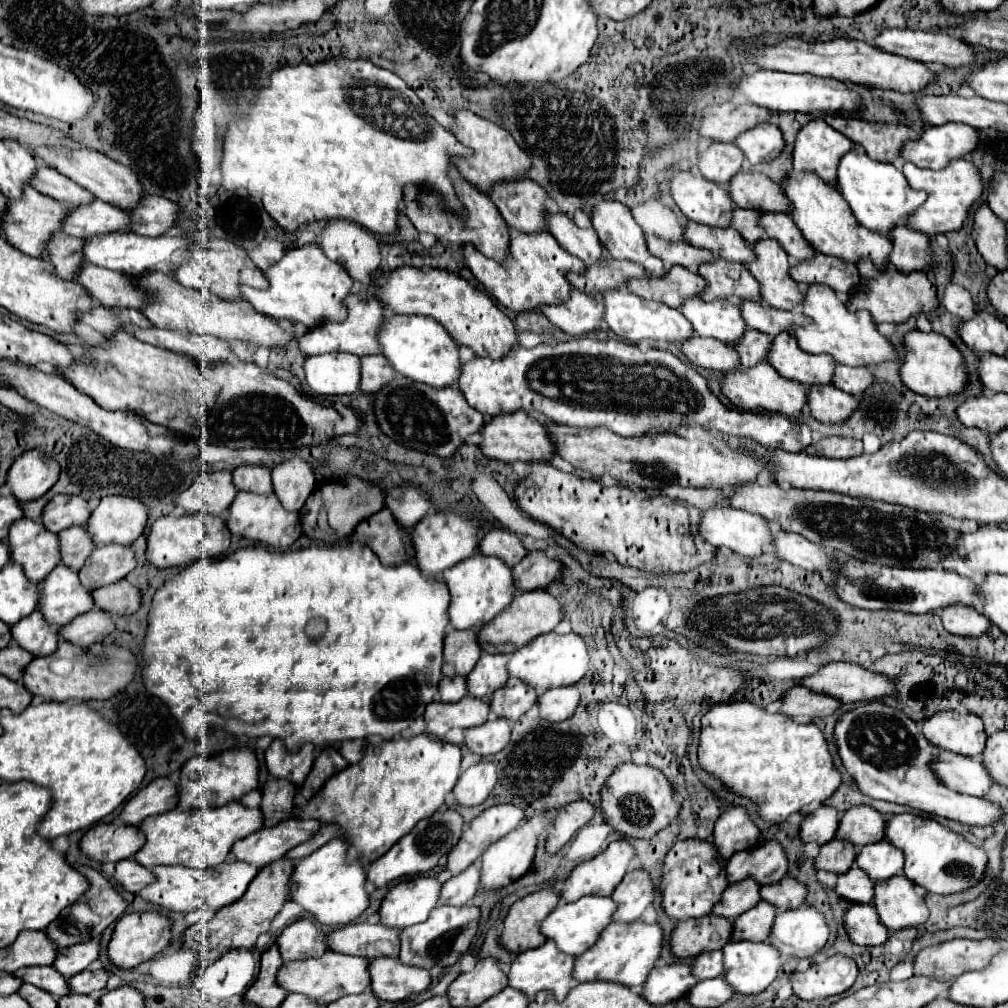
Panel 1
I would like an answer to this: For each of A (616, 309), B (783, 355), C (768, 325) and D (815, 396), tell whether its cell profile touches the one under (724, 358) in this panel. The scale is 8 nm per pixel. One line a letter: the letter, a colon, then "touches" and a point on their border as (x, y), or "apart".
A: touches (688, 338)
B: apart
C: apart
D: apart

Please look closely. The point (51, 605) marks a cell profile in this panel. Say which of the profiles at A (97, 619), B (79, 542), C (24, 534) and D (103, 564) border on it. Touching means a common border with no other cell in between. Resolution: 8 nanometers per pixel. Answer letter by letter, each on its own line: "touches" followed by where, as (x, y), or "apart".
A: touches (76, 616)
B: touches (68, 567)
C: touches (49, 572)
D: touches (82, 583)

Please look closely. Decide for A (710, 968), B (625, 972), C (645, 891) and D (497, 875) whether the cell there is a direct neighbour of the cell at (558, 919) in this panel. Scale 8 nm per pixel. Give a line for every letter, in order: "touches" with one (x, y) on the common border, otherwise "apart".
A: apart
B: touches (595, 942)
C: touches (616, 907)
D: apart

